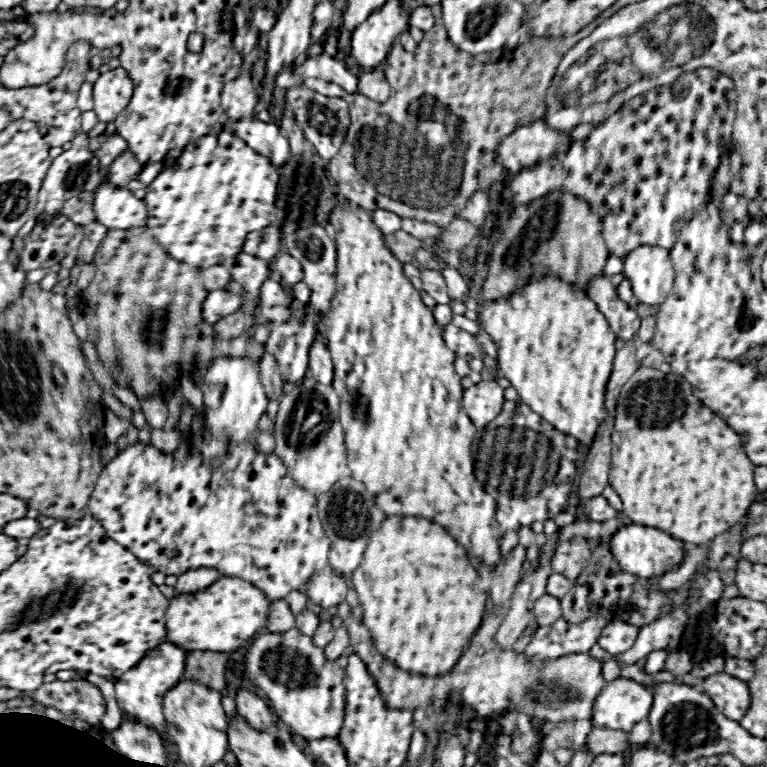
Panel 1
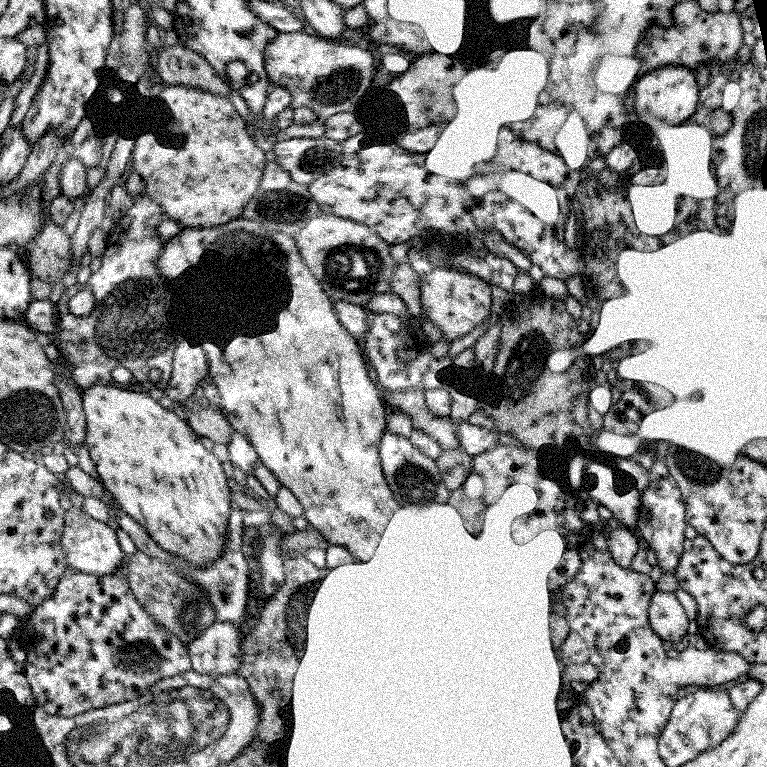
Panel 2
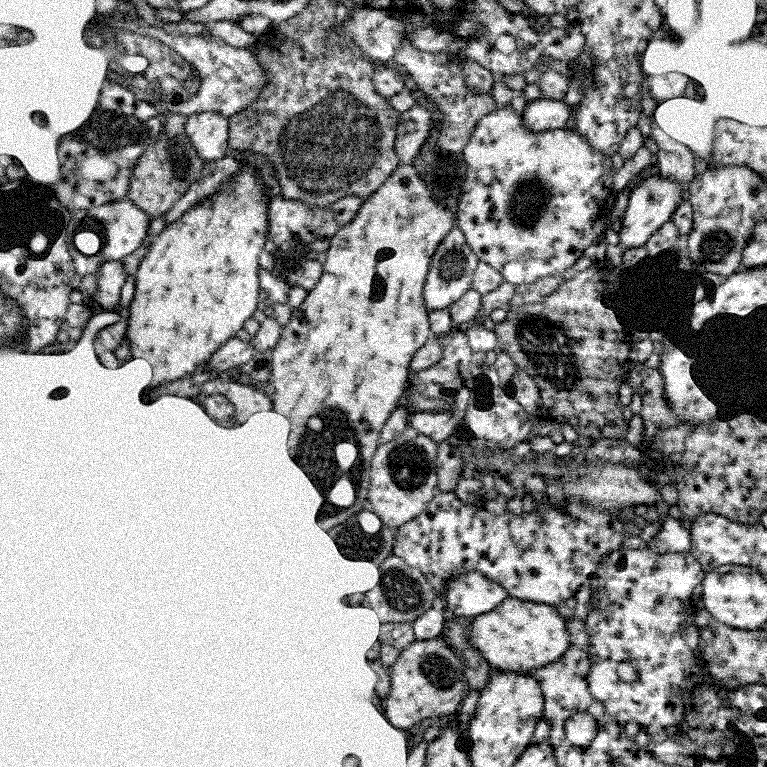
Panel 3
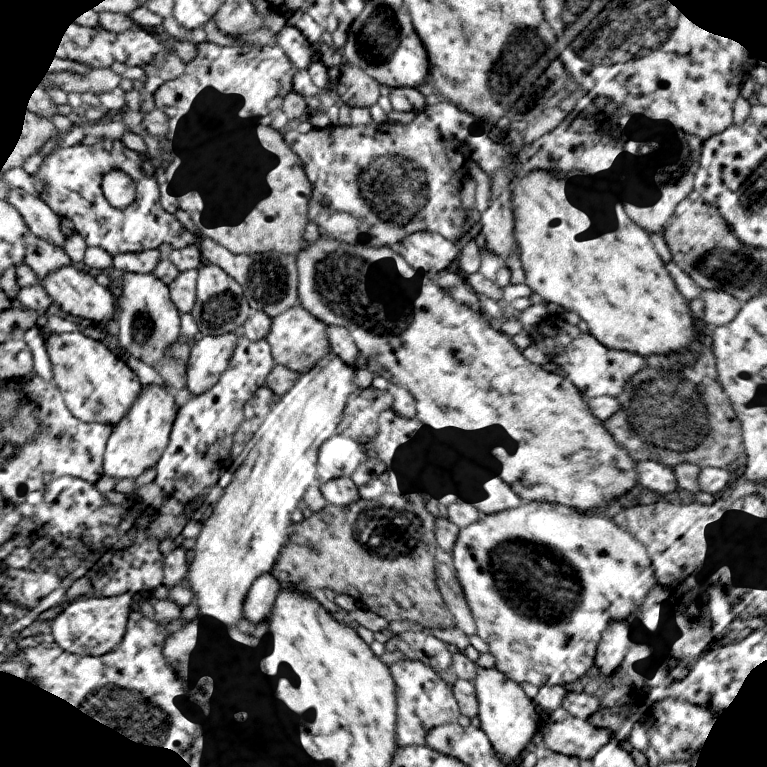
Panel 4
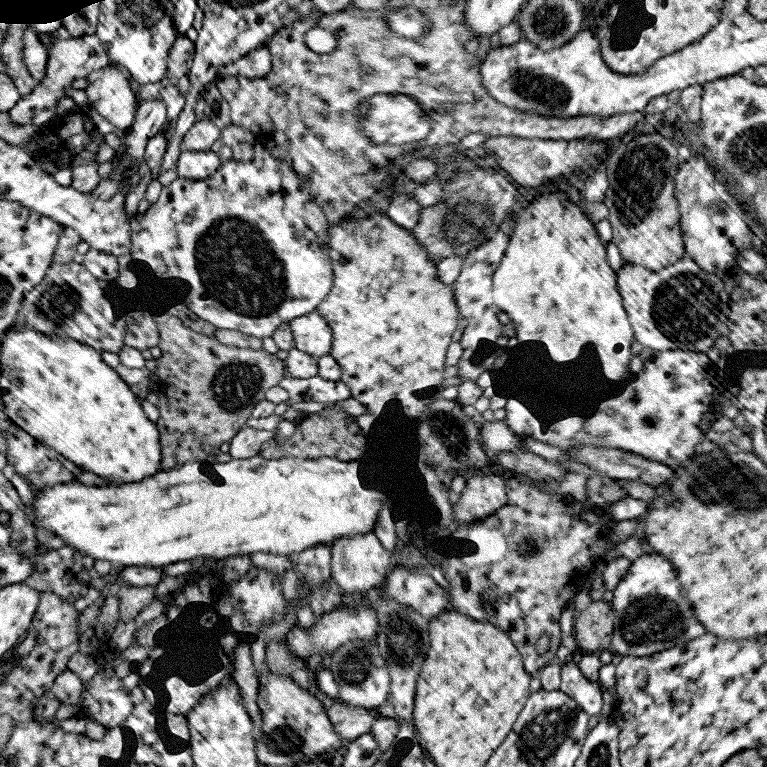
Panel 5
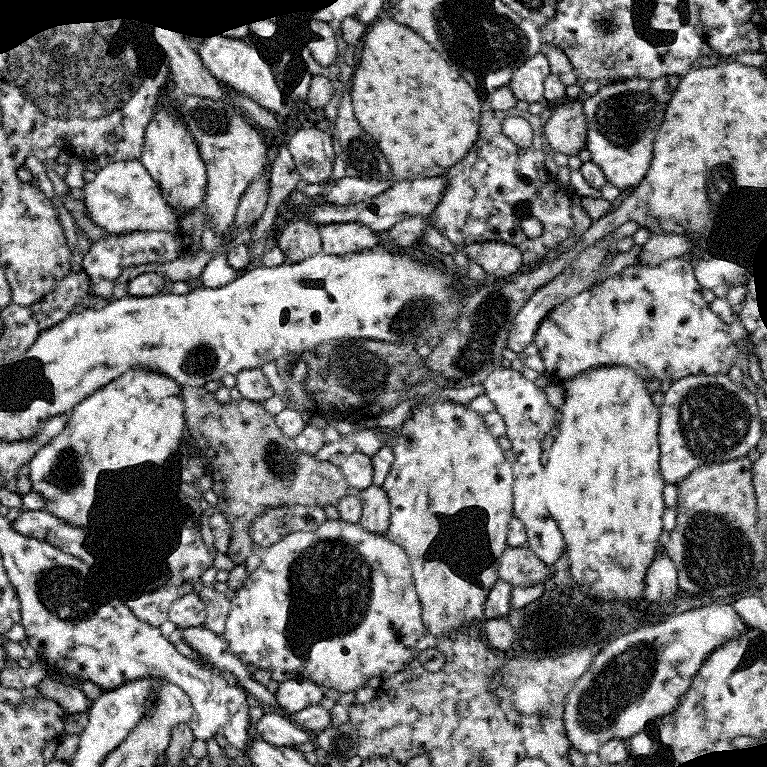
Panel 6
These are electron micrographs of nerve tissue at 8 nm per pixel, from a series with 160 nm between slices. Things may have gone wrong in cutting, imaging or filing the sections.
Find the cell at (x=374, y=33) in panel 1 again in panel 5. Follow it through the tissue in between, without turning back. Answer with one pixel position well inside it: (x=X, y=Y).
(x=496, y=2)

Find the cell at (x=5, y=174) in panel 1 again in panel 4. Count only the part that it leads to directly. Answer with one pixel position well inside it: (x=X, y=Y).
(x=472, y=746)

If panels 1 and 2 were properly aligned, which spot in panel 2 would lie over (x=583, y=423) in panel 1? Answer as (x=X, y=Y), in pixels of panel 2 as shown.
(x=91, y=389)

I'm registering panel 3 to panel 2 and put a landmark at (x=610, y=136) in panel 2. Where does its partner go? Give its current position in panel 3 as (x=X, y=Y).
(x=677, y=564)

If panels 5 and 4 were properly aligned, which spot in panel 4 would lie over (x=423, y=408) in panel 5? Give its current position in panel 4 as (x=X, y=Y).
(x=463, y=346)

